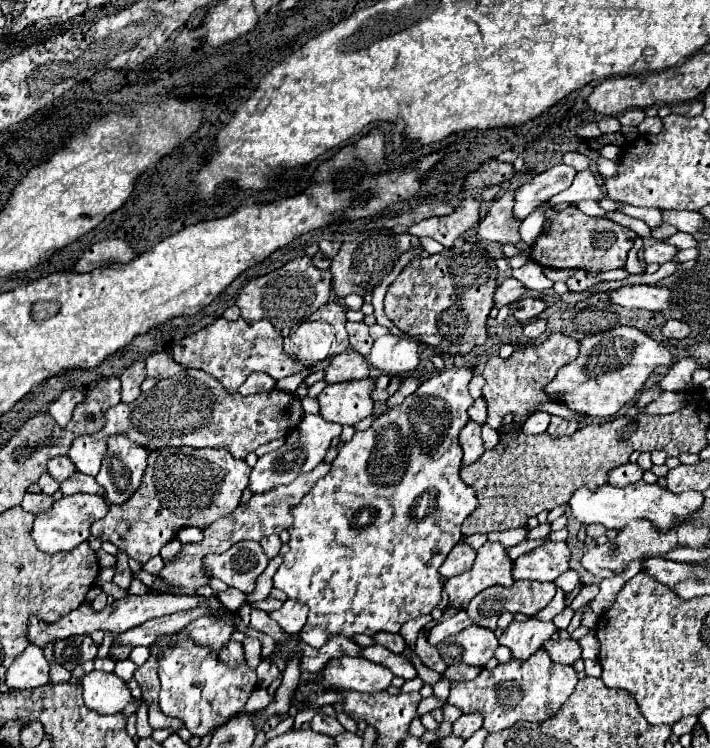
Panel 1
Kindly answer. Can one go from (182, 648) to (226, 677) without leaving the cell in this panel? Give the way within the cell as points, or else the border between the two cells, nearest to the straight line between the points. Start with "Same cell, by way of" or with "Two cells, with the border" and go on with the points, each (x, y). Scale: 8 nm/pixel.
Same cell, by way of (202, 675), (211, 678), (220, 684)

